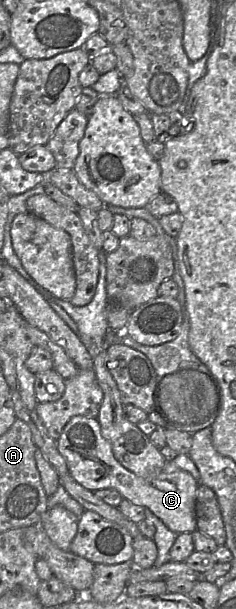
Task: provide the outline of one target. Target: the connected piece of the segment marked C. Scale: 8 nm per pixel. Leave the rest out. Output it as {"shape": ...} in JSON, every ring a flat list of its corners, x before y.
{"shape":[[74,416,64,426,62,433,56,441,60,454,65,458,68,470,72,477,85,488,96,491,99,489,115,489,123,498,150,509,171,531,175,533,192,533,196,529,195,502,199,482,187,471,173,472,159,471,147,477,141,477,123,467,115,458,111,444,102,433,96,418]]}

